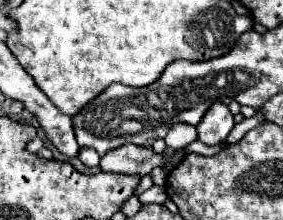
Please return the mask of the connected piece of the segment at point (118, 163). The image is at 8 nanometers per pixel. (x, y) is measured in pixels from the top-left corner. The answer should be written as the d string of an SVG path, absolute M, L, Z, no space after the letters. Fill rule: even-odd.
M123 145L119 149L109 151L101 157L101 169L109 173L123 173L123 175L147 175L153 167L163 163L163 155L155 153L151 147L135 147Z

